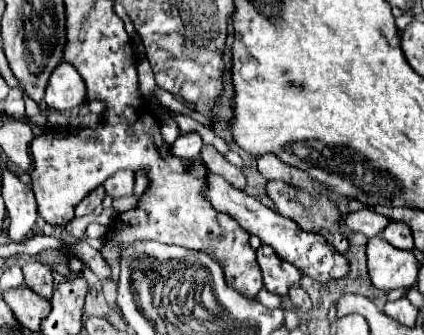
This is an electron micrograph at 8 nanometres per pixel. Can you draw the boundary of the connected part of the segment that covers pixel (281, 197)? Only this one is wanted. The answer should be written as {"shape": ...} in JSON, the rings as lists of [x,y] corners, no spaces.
{"shape":[[[274,180],[274,182],[268,182],[268,184],[266,184],[266,194],[268,194],[268,198],[274,202],[278,214],[282,214],[282,216],[298,222],[298,226],[300,226],[302,230],[316,232],[316,234],[324,236],[326,242],[328,242],[332,248],[336,248],[340,254],[346,252],[348,240],[346,240],[344,236],[340,238],[340,226],[338,226],[338,216],[340,216],[340,214],[338,214],[338,210],[336,210],[336,204],[330,200],[330,192],[322,190],[322,192],[320,192],[320,198],[310,198],[308,194],[302,194],[300,190],[294,190],[292,186],[286,186],[284,182]]]}

